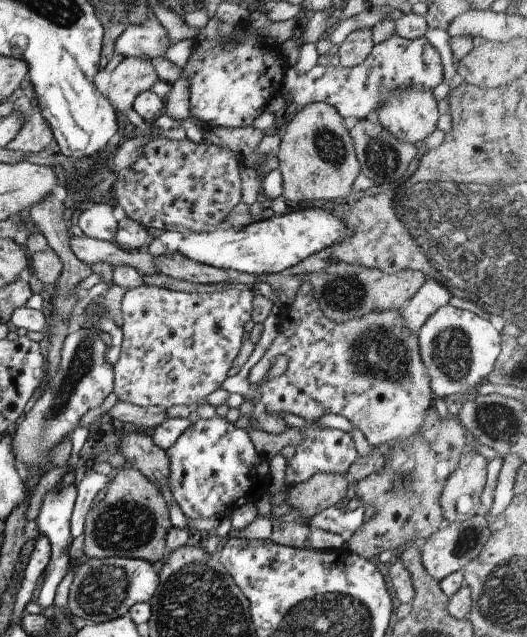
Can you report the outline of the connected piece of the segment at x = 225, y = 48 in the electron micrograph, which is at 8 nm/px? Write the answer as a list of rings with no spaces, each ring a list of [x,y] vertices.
[[[213,16],[205,27],[199,29],[197,39],[194,39],[194,48],[181,69],[180,78],[188,82],[190,113],[201,121],[208,131],[214,128],[250,127],[254,119],[264,113],[268,100],[274,95],[282,95],[283,79],[290,65],[280,53],[278,45],[261,42],[259,33],[251,30],[248,25],[249,20],[236,25],[221,22],[218,17]]]

